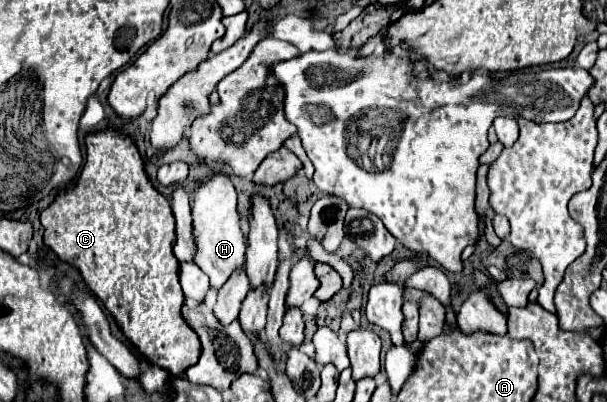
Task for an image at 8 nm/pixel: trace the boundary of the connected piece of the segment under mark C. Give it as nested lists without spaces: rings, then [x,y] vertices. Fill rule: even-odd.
[[[111,127],[91,131],[87,133],[85,147],[87,161],[77,181],[69,189],[59,191],[55,201],[41,213],[45,245],[53,249],[59,259],[75,265],[81,271],[89,291],[103,301],[121,331],[147,361],[163,367],[169,373],[185,373],[185,369],[195,365],[199,359],[199,339],[181,317],[183,291],[177,273],[179,261],[173,255],[175,219],[169,199],[153,187],[145,173],[143,157],[129,135],[121,137],[121,133],[115,133]]]

